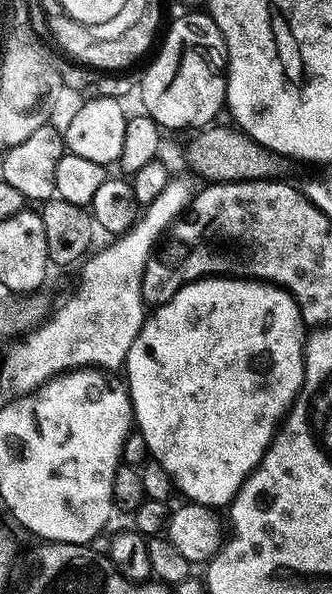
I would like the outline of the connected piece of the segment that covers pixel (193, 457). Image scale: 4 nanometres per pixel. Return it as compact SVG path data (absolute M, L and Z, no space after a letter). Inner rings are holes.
M208 276L205 280L197 280L172 294L168 302L157 305L147 315L140 326L140 334L136 334L136 342L126 355L124 365L124 383L130 389L130 404L134 407L134 424L140 434L144 434L144 442L148 442L149 459L155 460L172 478L175 489L183 492L185 499L191 504L202 504L205 508L215 510L229 505L240 486L252 474L252 470L264 458L268 446L274 441L274 434L282 417L290 411L290 405L298 397L300 386L304 382L302 350L308 335L302 322L302 315L293 296L285 288L276 284L267 284L264 280L235 278L233 276Z

